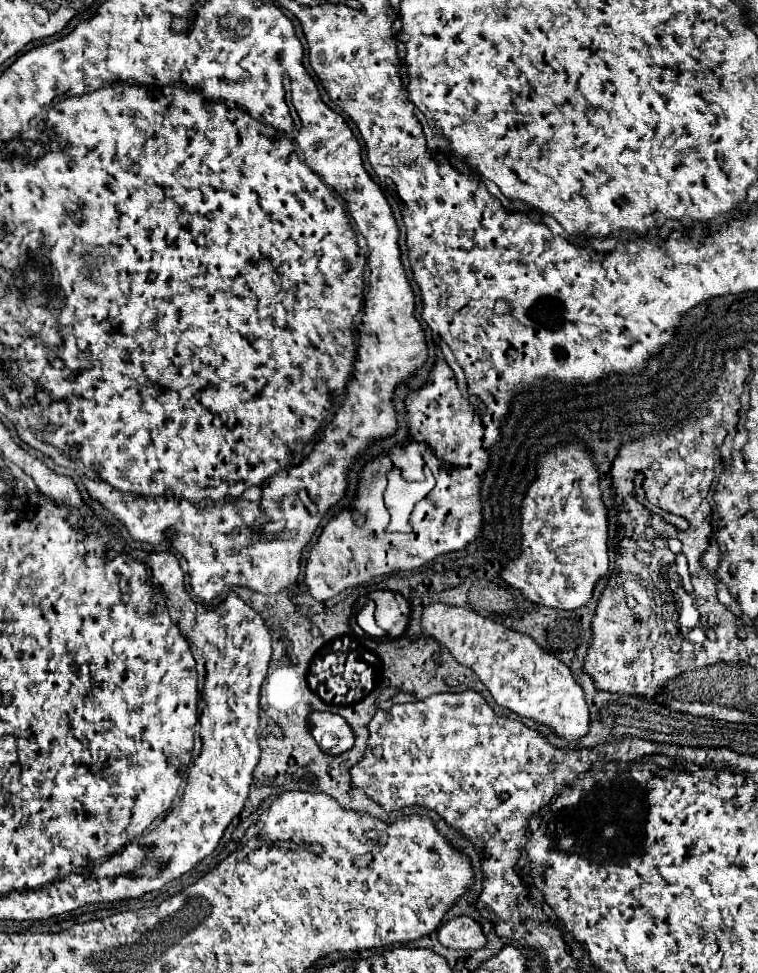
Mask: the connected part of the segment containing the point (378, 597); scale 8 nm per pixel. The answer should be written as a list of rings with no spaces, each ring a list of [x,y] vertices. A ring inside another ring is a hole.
[[[371,592],[375,602],[375,622],[387,632],[389,638],[399,638],[409,622],[409,602],[397,592]]]

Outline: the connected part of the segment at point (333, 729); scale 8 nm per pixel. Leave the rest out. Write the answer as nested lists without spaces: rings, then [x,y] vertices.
[[[311,712],[309,732],[325,754],[343,754],[355,744],[351,726],[333,712]]]

